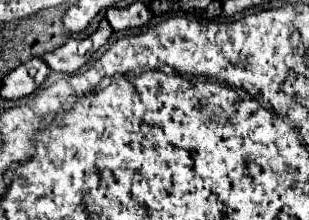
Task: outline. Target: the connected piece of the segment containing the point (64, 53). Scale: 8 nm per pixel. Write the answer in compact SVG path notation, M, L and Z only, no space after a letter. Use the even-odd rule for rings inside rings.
M71 39L71 41L67 41L65 45L61 45L59 49L55 49L53 53L45 53L45 55L43 55L43 61L45 61L53 71L75 73L75 71L79 71L79 69L87 63L85 57L79 57L77 45L79 45L79 41Z

